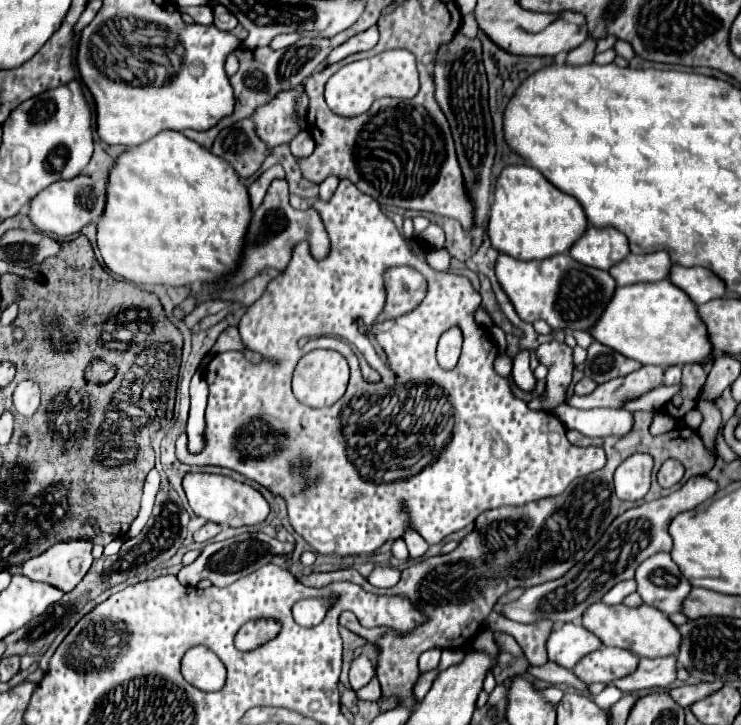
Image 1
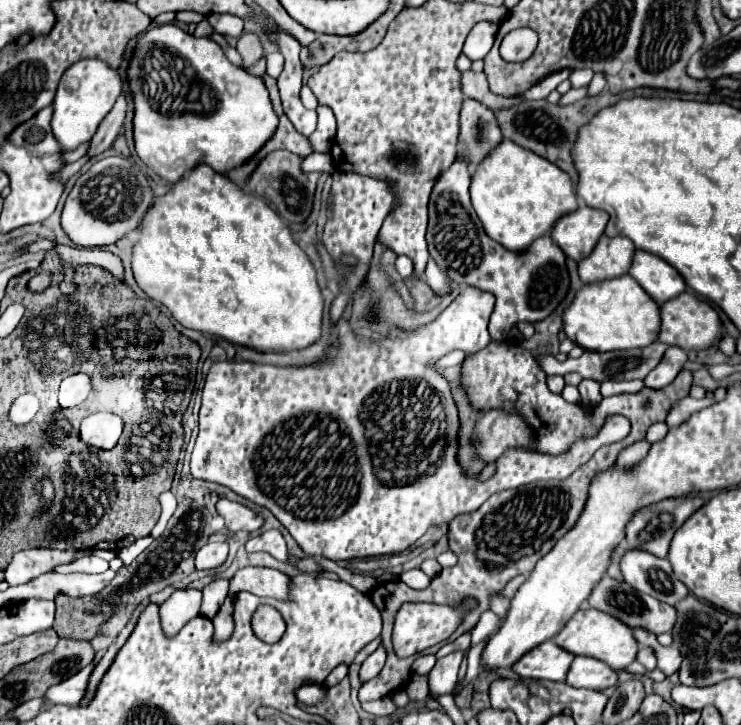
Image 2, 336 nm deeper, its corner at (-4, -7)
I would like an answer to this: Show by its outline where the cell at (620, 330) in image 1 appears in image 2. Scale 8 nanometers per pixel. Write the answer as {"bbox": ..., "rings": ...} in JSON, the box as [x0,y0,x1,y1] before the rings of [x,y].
{"bbox":[562,275,660,351],"rings":[[[622,275],[602,283],[588,283],[574,295],[562,313],[566,337],[588,351],[624,351],[656,341],[660,329],[658,303],[630,277]]]}

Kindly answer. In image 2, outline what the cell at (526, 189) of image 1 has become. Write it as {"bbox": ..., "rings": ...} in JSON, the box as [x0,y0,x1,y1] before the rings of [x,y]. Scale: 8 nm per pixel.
{"bbox":[470,139,578,251],"rings":[[[502,139],[474,169],[470,195],[484,231],[510,251],[524,251],[534,239],[546,235],[564,213],[578,207],[568,173],[508,139]]]}

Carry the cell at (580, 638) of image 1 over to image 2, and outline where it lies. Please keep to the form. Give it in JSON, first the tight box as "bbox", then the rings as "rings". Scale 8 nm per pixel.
{"bbox":[512,641,574,681],"rings":[[[544,641],[512,665],[512,671],[524,679],[546,679],[546,681],[564,681],[568,667],[574,655],[568,655],[564,649],[558,649],[556,643]]]}

